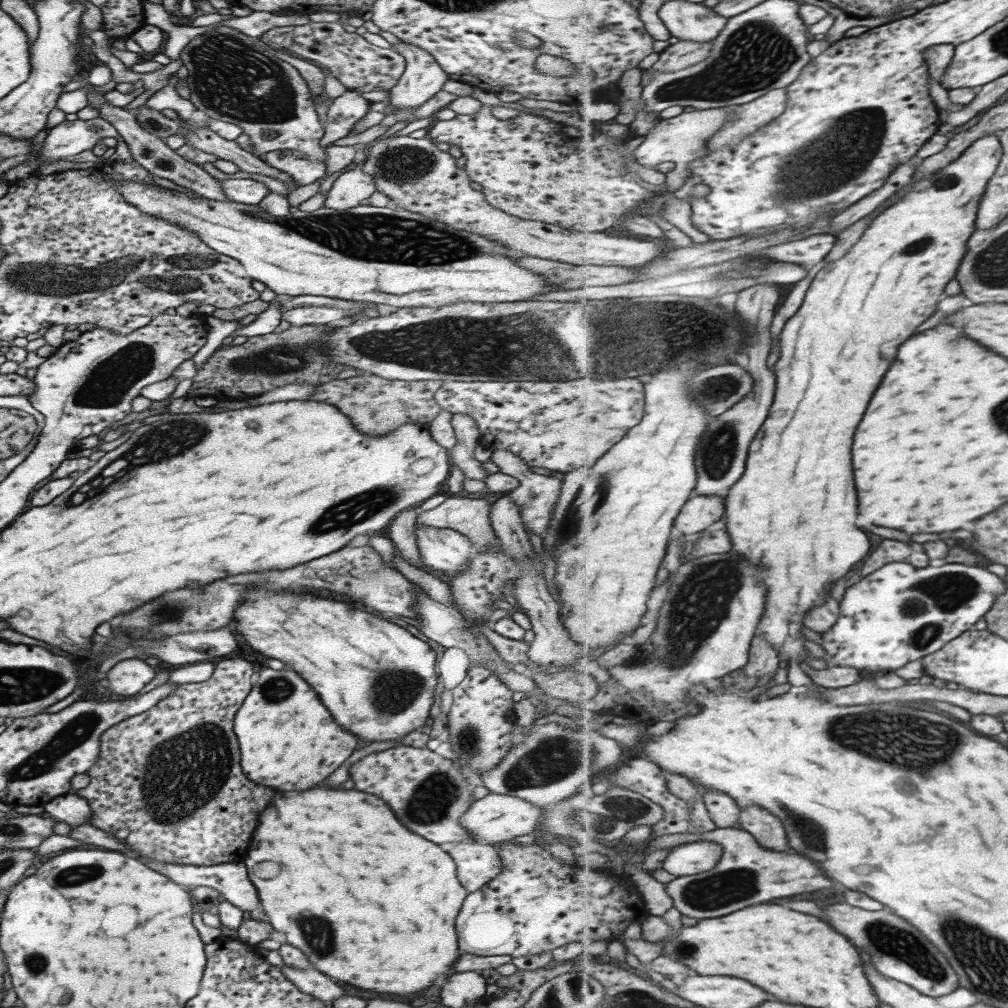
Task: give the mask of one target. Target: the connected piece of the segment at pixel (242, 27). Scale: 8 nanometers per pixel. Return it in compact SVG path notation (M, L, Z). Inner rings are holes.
M252 11L244 17L237 17L229 20L222 20L221 25L233 28L246 36L258 38L265 31L273 27L297 26L309 23L306 15L297 15L296 13L290 16L272 15L269 12Z

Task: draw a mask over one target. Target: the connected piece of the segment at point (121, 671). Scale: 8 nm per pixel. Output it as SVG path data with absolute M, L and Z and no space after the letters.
M123 659L107 671L107 690L121 696L133 696L155 676L153 667L143 660Z

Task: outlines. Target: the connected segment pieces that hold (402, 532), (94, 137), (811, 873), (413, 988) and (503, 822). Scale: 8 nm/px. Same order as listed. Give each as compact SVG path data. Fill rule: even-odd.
M417 506L399 511L388 524L388 538L397 547L397 553L407 564L421 569L427 574L442 578L439 572L421 562L419 553L417 552L414 524L418 513L419 509Z
M101 117L90 120L64 120L46 131L39 163L58 161L91 150L100 138L117 138L120 134Z
M717 828L707 832L707 838L725 848L723 858L713 870L697 876L682 876L668 882L667 893L674 899L674 908L691 918L719 918L743 910L753 904L765 904L775 898L785 898L819 888L831 888L833 881L823 870L801 854L783 854L760 846L753 834L743 828Z
M315 786L301 792L275 792L273 800L265 806L265 812L261 812L248 846L246 858L242 862L245 864L248 880L255 888L265 921L271 925L273 934L279 937L282 943L294 946L305 954L310 968L321 971L321 974L335 982L393 996L413 996L419 990L427 988L437 978L437 974L449 974L453 960L459 956L453 922L468 893L459 884L455 864L448 854L440 850L437 844L431 844L429 840L409 832L393 816L393 812L381 800L377 800L377 796L369 796L357 790L331 790L325 786ZM259 862L273 862L277 866L275 874L254 874L253 868Z
M489 793L482 798L475 799L460 816L460 824L467 830L471 842L499 846L505 841L512 841L517 836L530 834L539 824L541 806L531 804L515 796Z

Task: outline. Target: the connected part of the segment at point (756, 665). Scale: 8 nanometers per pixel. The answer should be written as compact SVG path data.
M756 632L755 638L753 638L750 659L744 667L747 676L763 678L763 676L779 670L779 662L782 659L777 654L778 650L773 648L773 644L767 642L761 635Z

